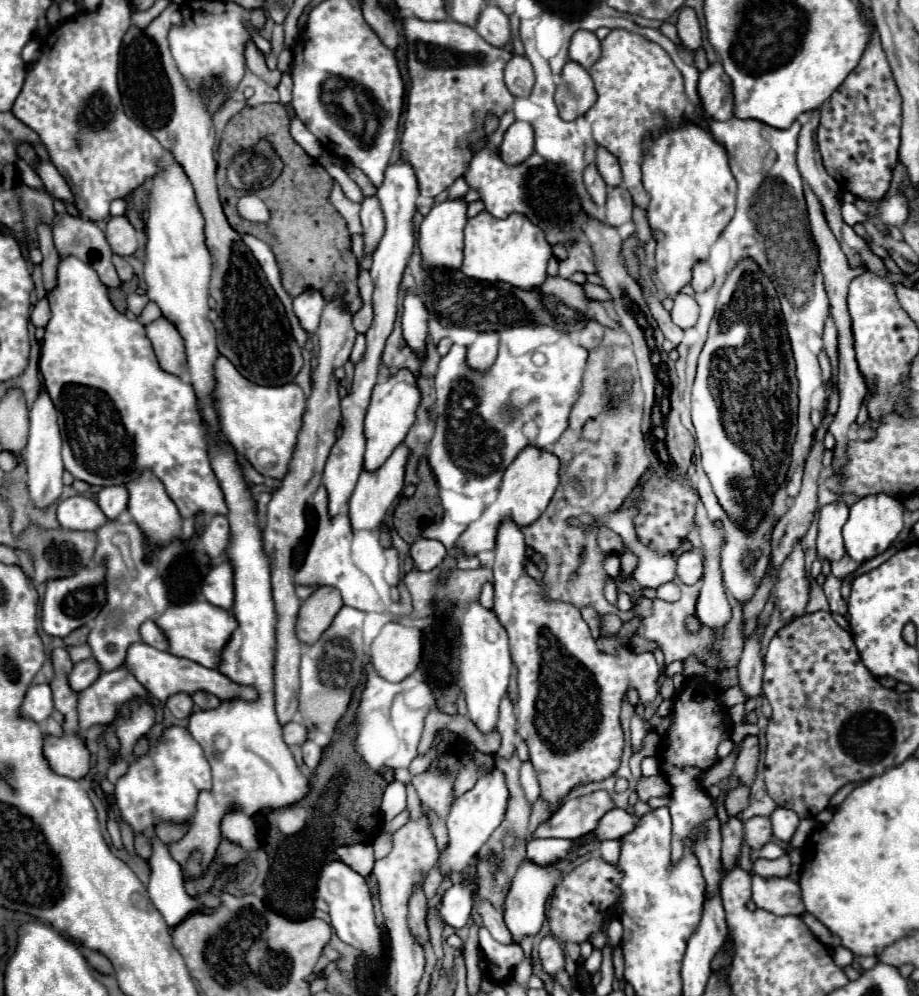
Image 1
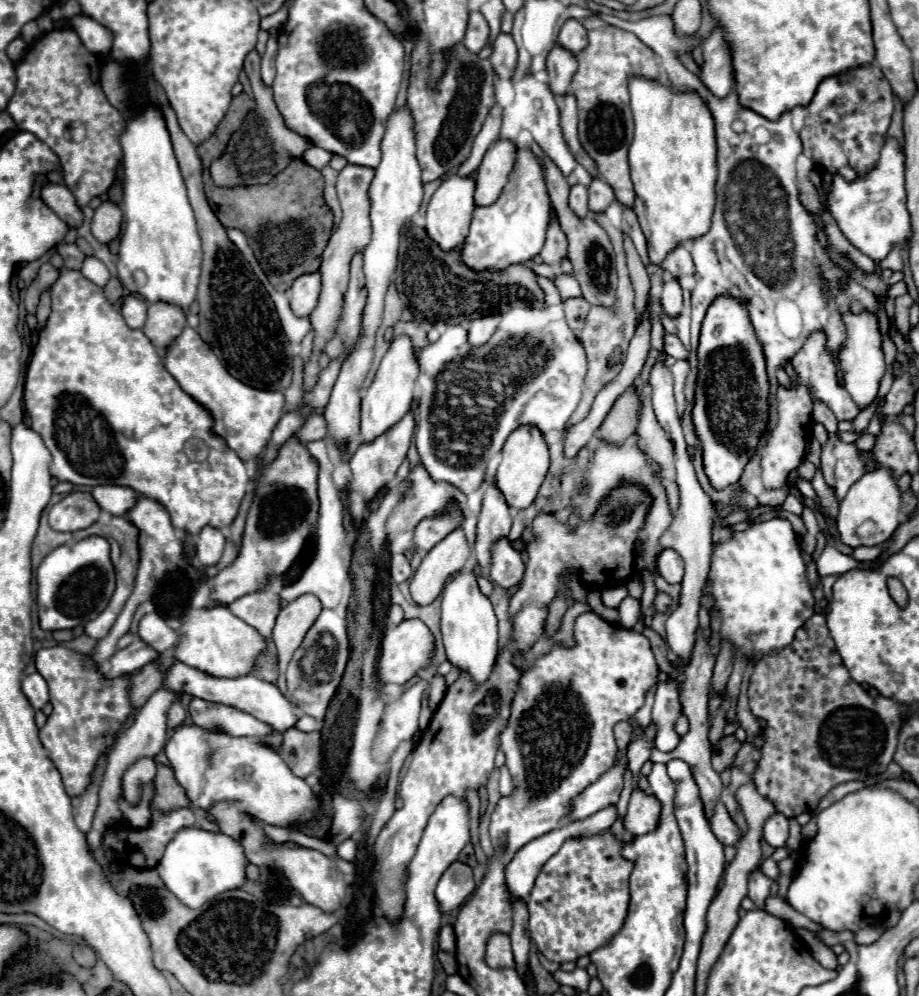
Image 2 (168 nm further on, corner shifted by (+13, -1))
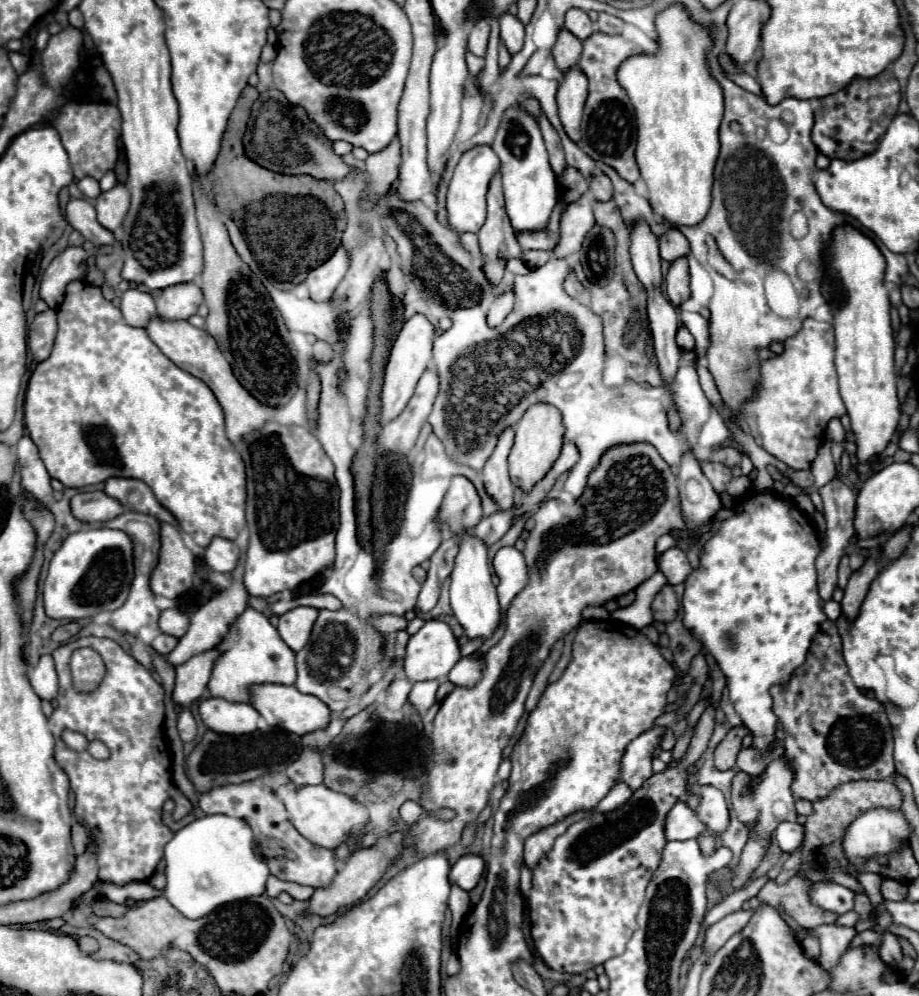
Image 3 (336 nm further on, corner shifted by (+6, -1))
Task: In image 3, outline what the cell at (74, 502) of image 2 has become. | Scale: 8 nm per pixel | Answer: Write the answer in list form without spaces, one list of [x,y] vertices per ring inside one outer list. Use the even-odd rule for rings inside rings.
[[[87,491],[75,495],[71,499],[71,509],[77,519],[87,523],[111,521],[125,511],[125,507],[117,499],[109,497],[105,491]]]

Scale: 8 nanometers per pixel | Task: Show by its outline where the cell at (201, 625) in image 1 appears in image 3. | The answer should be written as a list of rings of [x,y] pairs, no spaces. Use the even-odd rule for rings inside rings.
[[[251,607],[233,621],[229,633],[221,639],[219,649],[221,649],[221,657],[219,661],[215,661],[215,669],[209,681],[211,697],[249,705],[253,685],[259,683],[293,685],[297,679],[295,653],[281,639],[279,631],[269,623],[269,619]]]

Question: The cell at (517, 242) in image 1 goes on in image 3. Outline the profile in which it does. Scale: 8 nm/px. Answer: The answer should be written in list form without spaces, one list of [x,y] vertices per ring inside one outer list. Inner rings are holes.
[[[521,105],[509,107],[503,115],[503,121],[497,129],[495,141],[493,141],[493,149],[501,159],[501,181],[503,181],[503,193],[505,193],[505,207],[507,207],[507,215],[511,219],[511,225],[515,231],[539,231],[547,227],[549,215],[553,211],[553,207],[557,205],[557,181],[555,181],[555,173],[549,165],[549,157],[547,157],[547,149],[537,125],[537,119],[533,115],[529,115]],[[517,125],[521,131],[519,133],[511,133],[511,127]]]

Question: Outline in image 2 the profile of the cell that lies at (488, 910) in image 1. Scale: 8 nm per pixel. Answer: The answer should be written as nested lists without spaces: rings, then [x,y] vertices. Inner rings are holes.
[[[492,933],[488,939],[486,963],[490,967],[514,967],[510,937],[506,933]]]

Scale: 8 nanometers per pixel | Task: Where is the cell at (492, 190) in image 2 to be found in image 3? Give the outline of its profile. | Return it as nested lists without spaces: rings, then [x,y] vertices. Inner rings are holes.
[[[495,175],[491,181],[487,193],[487,221],[477,235],[479,235],[479,249],[483,255],[483,273],[495,287],[503,279],[507,259],[523,257],[523,249],[515,241],[513,227],[505,211],[503,187],[499,175]]]

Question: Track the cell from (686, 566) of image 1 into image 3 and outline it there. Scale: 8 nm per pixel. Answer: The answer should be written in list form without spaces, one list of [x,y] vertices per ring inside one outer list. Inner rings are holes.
[[[671,547],[665,553],[661,553],[659,571],[665,575],[669,585],[683,583],[687,579],[687,573],[691,573],[691,565],[689,565],[685,551],[681,551],[679,547]]]

